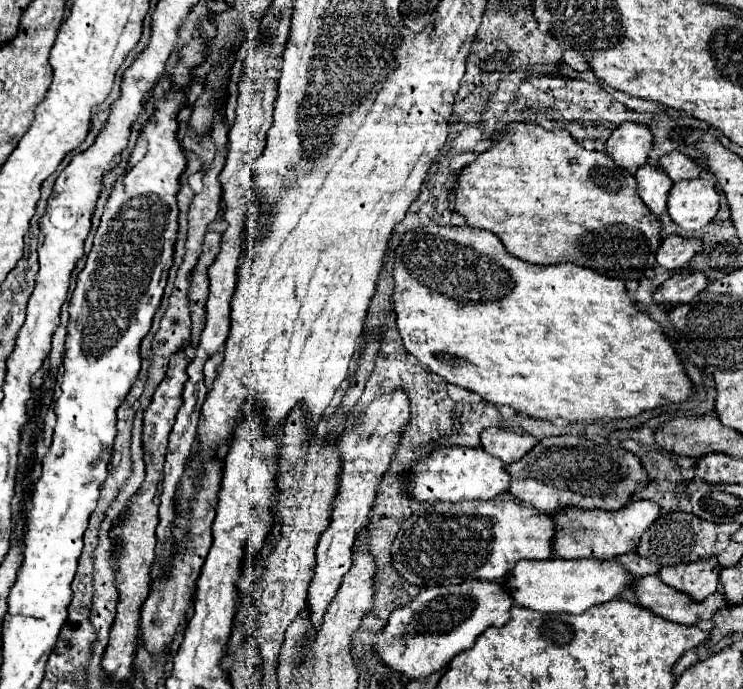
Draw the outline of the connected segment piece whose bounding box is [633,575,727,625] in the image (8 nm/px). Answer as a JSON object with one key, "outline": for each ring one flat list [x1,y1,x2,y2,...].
{"outline":[[647,575,643,579,637,579,633,583,633,591,637,597,637,605,649,609,651,613,667,621,683,625,695,625,703,617,709,619,711,613,715,613,715,609,727,605,721,593,713,593,705,601,693,603,689,597,683,597,683,593,671,589,669,585,663,585,663,581,659,581,657,575]]}

